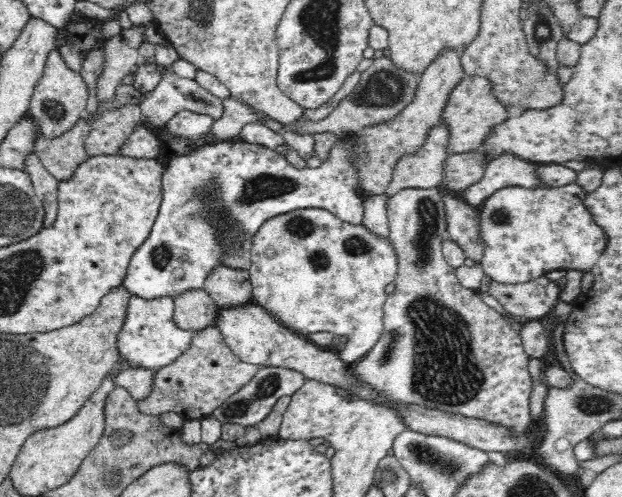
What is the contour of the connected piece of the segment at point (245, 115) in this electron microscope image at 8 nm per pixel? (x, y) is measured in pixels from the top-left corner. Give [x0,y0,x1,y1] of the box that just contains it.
[209,99,257,142]

